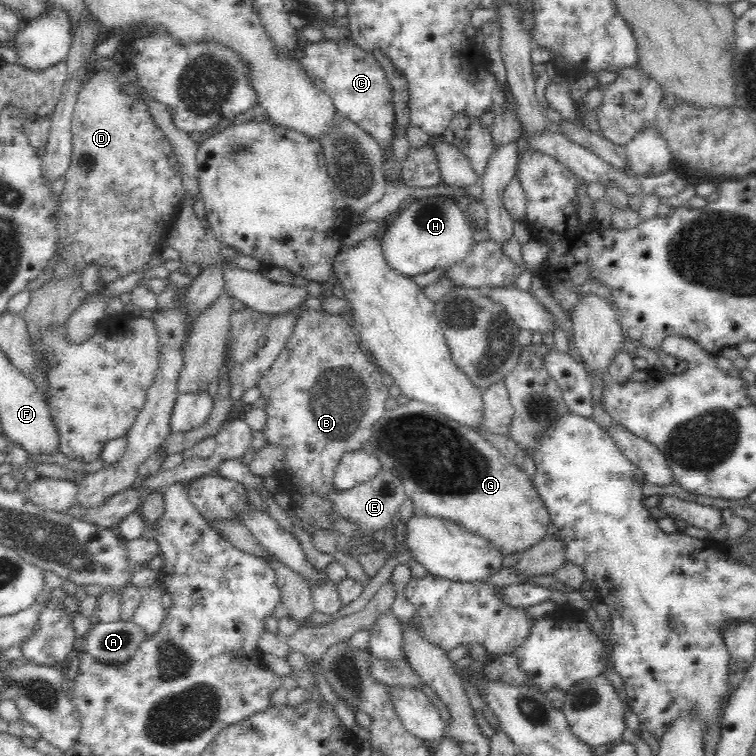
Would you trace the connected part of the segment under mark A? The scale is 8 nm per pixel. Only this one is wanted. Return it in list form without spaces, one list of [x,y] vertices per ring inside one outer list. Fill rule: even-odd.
[[[100,621],[83,638],[85,652],[107,665],[119,665],[130,660],[150,635],[138,623]]]

